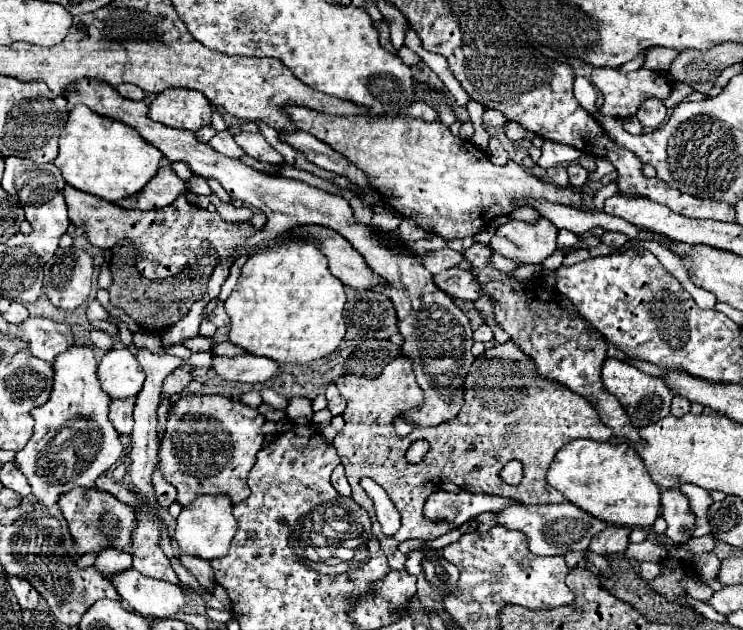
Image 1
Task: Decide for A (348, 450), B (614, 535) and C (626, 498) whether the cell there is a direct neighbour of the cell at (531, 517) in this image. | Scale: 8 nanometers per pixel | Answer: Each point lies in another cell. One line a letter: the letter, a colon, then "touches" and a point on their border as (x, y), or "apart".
A: touches (540, 504)
B: touches (595, 534)
C: touches (587, 512)

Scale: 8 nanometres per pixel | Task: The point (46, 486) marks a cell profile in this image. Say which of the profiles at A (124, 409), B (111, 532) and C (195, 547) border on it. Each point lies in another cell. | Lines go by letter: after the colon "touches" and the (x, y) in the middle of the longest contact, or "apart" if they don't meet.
A: touches (111, 421)
B: touches (73, 488)
C: apart

